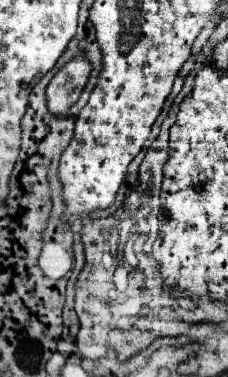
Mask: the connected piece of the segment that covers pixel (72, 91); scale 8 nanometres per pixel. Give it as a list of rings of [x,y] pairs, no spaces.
[[[77,57],[75,61],[69,61],[47,85],[47,109],[55,115],[67,113],[67,109],[71,109],[79,99],[89,73],[91,65],[87,59]]]

